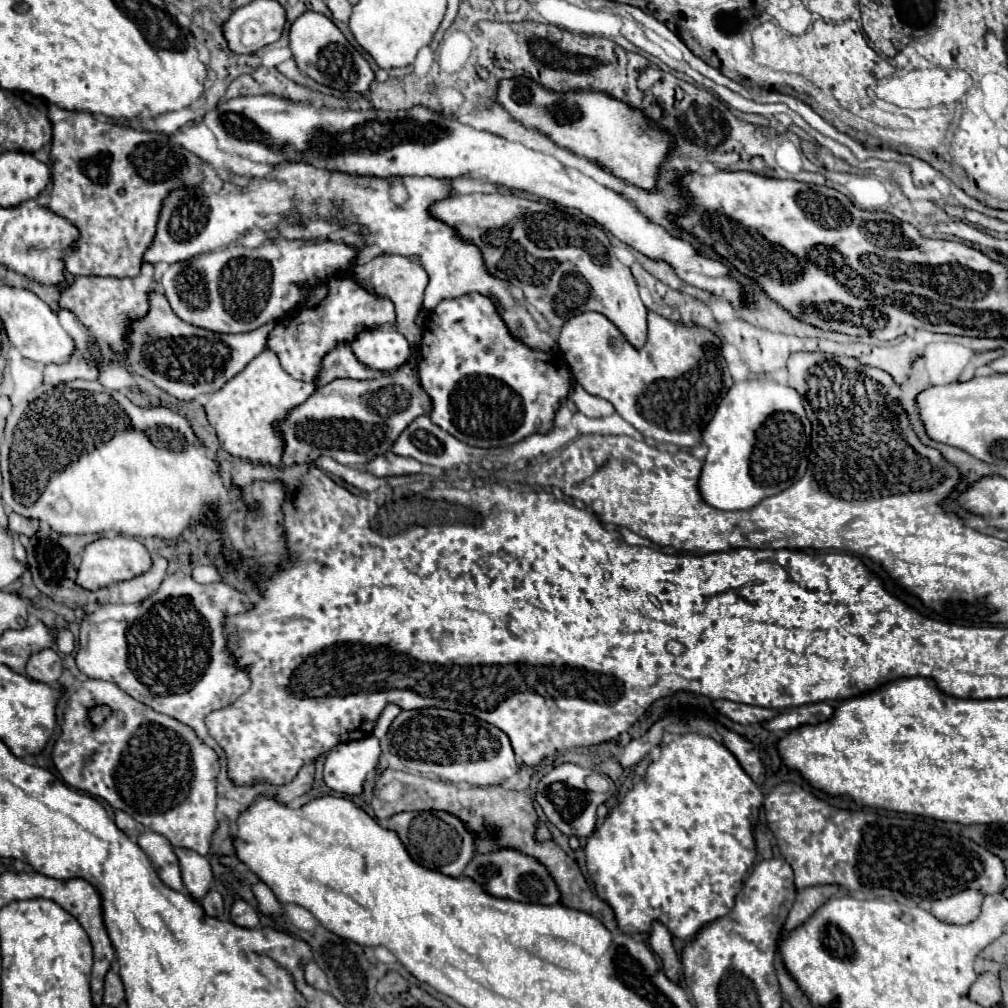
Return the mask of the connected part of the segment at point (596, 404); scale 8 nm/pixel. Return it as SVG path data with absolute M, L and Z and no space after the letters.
M575 383L571 387L569 399L575 403L577 411L587 415L587 417L605 417L605 415L615 413L613 405L609 405L609 401L605 401L601 397L595 397L595 395L589 395L579 383Z

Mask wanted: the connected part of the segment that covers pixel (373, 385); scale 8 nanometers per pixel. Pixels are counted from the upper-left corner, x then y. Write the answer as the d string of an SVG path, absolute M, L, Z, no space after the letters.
M407 361L399 369L377 377L377 379L333 379L331 383L317 387L315 393L301 405L293 407L287 417L279 423L279 433L283 437L283 457L281 463L285 467L295 465L295 463L309 463L315 461L321 455L327 455L341 465L363 465L365 461L373 459L375 455L387 453L393 445L393 441L399 437L401 429L409 425L419 415L427 415L431 411L431 399L423 391L417 375L417 367L413 361Z

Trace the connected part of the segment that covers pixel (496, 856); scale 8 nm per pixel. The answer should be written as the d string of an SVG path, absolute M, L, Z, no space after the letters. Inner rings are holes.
M499 847L497 851L491 853L477 853L465 867L465 875L477 883L483 881L485 891L493 897L505 897L513 901L541 903L541 905L555 905L561 899L561 893L549 869L539 859L513 847Z

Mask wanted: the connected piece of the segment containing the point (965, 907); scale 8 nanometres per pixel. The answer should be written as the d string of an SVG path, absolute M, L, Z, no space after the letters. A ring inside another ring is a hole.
M965 889L961 893L955 893L947 899L935 901L933 903L933 915L943 921L943 923L955 923L955 925L965 925L981 913L981 903L983 903L983 893L975 889Z

